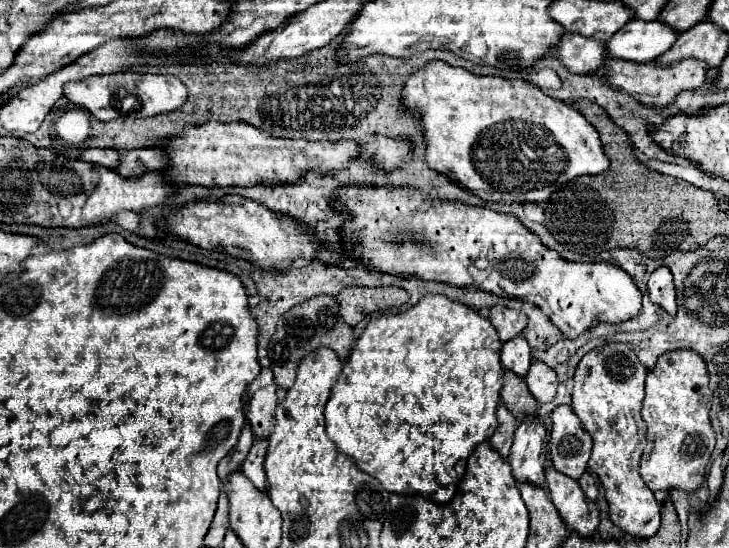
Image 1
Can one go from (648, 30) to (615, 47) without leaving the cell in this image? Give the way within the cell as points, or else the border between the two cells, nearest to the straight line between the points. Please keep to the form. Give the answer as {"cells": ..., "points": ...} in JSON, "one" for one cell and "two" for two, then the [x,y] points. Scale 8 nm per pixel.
{"cells":"one","points":[[649,35]]}

